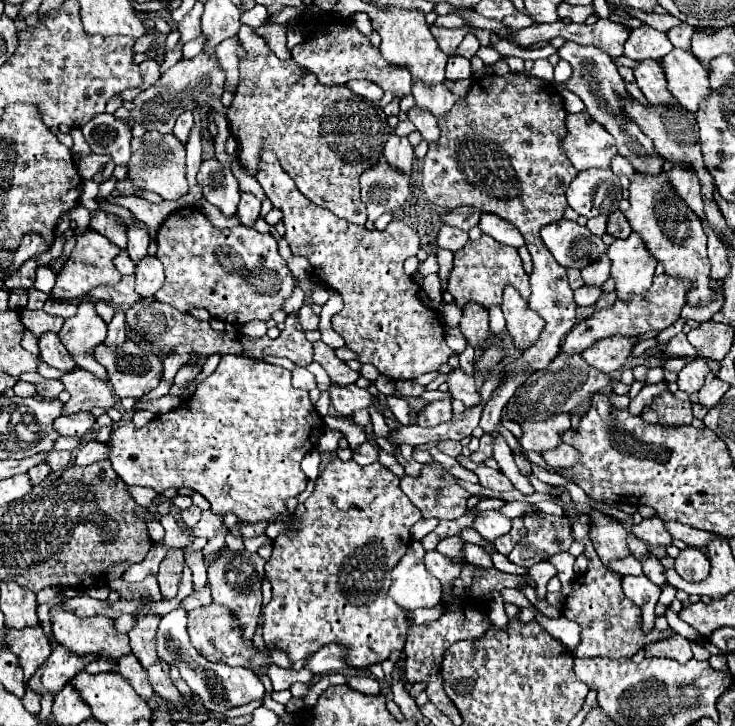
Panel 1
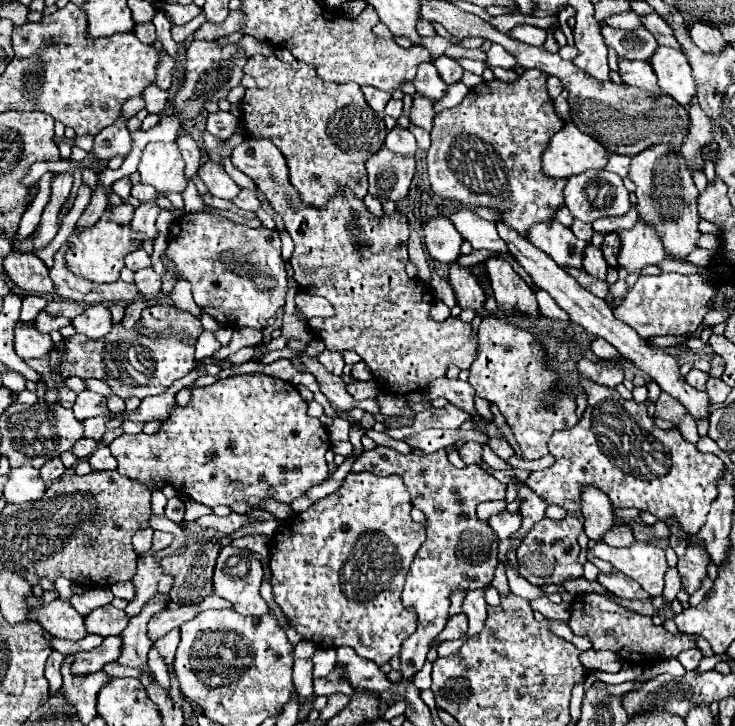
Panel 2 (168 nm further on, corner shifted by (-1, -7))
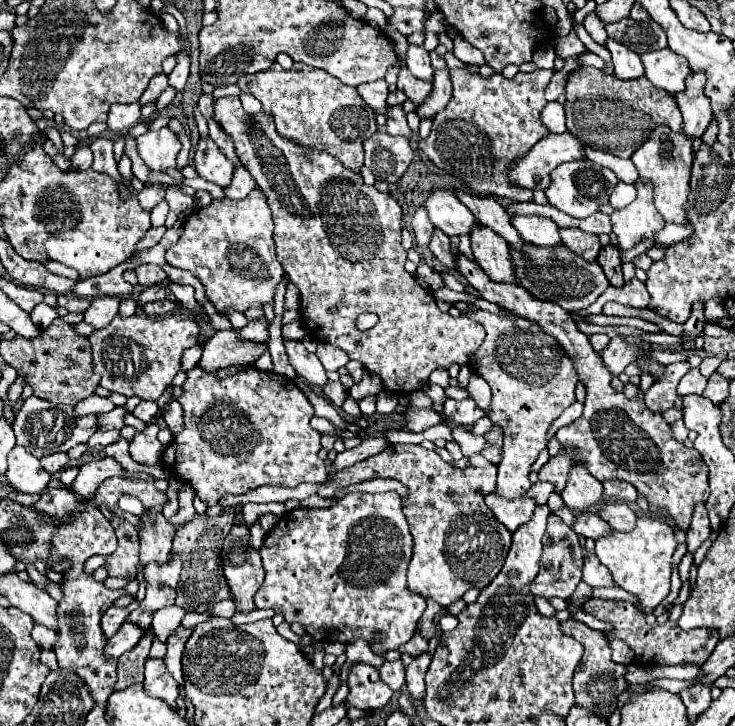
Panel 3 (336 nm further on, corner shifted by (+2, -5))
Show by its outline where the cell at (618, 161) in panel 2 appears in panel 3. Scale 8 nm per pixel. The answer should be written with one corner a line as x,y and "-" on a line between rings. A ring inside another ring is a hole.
585,146
585,154
587,154
587,158
593,160
595,164
605,166
605,168
611,168
611,170
617,174
617,178
619,178
621,182
633,184
633,182
639,180
637,168
635,168
635,164
633,164
631,160
623,160
623,158
619,158
619,156
609,154
609,152
593,150
593,148
589,148
589,146

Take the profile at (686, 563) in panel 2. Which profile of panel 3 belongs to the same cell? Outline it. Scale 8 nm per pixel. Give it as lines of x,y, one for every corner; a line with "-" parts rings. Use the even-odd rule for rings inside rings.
701,504
693,512
693,520
691,520
691,526
687,530
687,552
695,554
695,550
709,538
709,534
711,534
709,518
705,512
705,504

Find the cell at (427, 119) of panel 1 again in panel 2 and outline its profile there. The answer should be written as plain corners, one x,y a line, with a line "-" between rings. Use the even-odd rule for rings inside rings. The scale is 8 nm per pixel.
414,94
414,104
410,108
410,122
430,132
432,120
434,120
432,102
428,102
428,98
424,98
422,94

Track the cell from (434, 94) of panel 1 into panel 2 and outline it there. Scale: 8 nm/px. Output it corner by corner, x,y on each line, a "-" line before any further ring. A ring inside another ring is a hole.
424,62
424,64
418,66
418,72
414,76
414,86
416,86
416,90
420,94
428,96
434,102
440,100
446,94
446,90
448,90
448,86
438,76
434,64
430,64
430,62

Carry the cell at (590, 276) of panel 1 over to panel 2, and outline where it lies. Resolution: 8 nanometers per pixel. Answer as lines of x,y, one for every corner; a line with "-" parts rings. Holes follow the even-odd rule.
586,244
586,250
584,250
584,262
582,262
584,270
588,274
592,274
594,278
598,280
606,280
606,272
608,272
608,264
602,256
602,250
596,248
594,244

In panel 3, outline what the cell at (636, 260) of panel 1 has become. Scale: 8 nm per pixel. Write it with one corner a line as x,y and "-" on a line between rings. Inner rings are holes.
637,180
635,186
637,186
635,202
611,214
613,232
619,240
619,250
623,252
631,250
645,238
655,242
655,232
659,232
665,226
661,214
653,206
651,184

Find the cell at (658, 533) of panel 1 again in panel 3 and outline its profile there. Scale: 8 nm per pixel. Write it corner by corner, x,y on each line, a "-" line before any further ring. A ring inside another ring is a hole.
589,512
577,516
577,522
573,524
573,530
577,534
583,534
585,538
593,538
593,540
609,536
609,532
613,532
609,522
605,522
603,518
599,518
595,514
589,514

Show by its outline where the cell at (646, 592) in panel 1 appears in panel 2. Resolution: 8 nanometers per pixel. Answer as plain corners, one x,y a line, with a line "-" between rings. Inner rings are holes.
616,570
610,572
610,574
600,572
600,574
596,576
596,580
598,580
608,592
612,592
612,594
616,594
616,596
620,596
620,598
650,600
650,596
648,596
640,586
636,586
636,582
634,582
632,578
620,574
620,572
616,572

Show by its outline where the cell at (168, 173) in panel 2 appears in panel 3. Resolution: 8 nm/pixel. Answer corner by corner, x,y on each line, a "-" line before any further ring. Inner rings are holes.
169,128
149,130
137,138
137,148
143,162
151,172
165,172
167,168
175,168
175,158
181,150
181,142

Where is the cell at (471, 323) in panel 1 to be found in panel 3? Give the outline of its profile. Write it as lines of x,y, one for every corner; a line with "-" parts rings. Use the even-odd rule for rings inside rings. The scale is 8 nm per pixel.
437,230
433,234
433,240
431,240
429,248
431,248
431,252
437,256
437,260
443,266
447,266
451,270
457,270
457,258
459,258
459,254
451,252
451,240
449,240
449,236
445,236
445,232

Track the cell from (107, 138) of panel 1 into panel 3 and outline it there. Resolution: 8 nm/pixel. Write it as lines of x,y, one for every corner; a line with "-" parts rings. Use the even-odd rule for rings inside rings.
139,102
133,104
113,104
107,118
107,130
111,134
125,134
131,126
141,120
141,106

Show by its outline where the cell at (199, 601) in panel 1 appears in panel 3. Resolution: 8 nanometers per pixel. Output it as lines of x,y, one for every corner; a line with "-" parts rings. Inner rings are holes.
145,632
141,642
133,650
125,652
119,658
119,664
117,664
117,688
127,688
129,684
137,684
137,682
143,680
143,664
147,660
151,642
153,642
153,634

